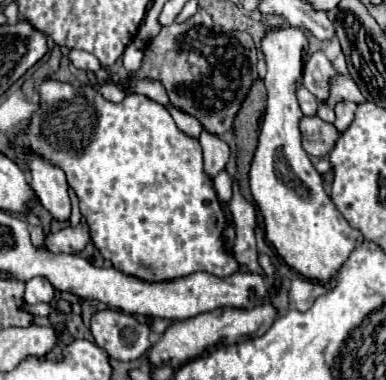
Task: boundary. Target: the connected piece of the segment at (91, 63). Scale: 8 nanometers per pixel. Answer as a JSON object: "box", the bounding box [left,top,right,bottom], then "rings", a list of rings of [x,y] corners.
{"box":[69,50,101,72],"rings":[[[71,50],[69,52],[69,60],[73,62],[75,68],[81,68],[81,70],[87,70],[87,72],[97,72],[101,66],[99,66],[99,60],[85,52],[85,50]]]}

